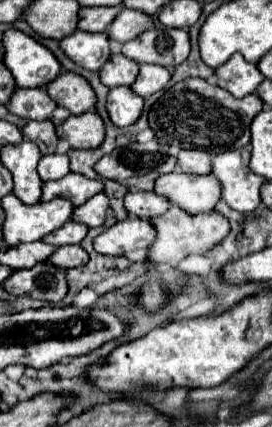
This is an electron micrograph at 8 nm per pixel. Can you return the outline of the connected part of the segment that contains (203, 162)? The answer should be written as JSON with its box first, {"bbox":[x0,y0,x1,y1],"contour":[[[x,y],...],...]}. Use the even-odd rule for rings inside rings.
{"bbox":[179,149,211,175],"contour":[[[183,149],[179,155],[179,169],[193,175],[207,175],[211,173],[211,155],[203,149]]]}

